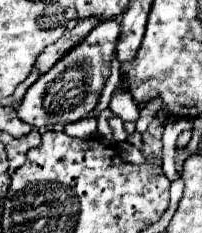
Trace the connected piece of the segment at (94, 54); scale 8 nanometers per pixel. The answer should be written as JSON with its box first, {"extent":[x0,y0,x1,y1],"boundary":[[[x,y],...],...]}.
{"extent":[17,18,119,126],"boundary":[[[111,18],[93,28],[93,32],[75,46],[63,60],[59,60],[47,74],[27,90],[21,106],[17,108],[19,120],[31,126],[47,126],[47,124],[69,124],[85,118],[99,102],[101,90],[109,78],[109,64],[113,58],[113,50],[119,40],[119,20]]]}

